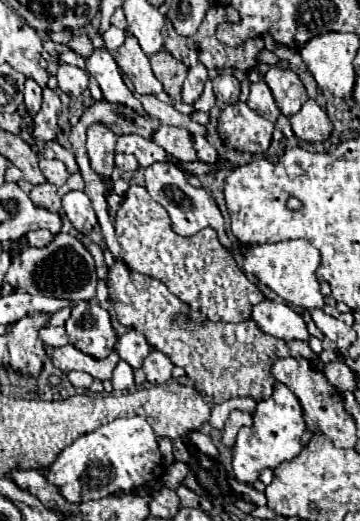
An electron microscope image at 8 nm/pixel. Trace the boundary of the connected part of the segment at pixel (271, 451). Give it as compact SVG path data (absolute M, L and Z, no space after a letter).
M282 383L274 385L274 391L268 399L258 401L256 411L252 413L252 425L242 427L238 431L236 443L230 451L232 467L238 481L252 485L262 469L276 469L282 461L294 459L302 451L302 435L304 435L304 411L298 397Z

